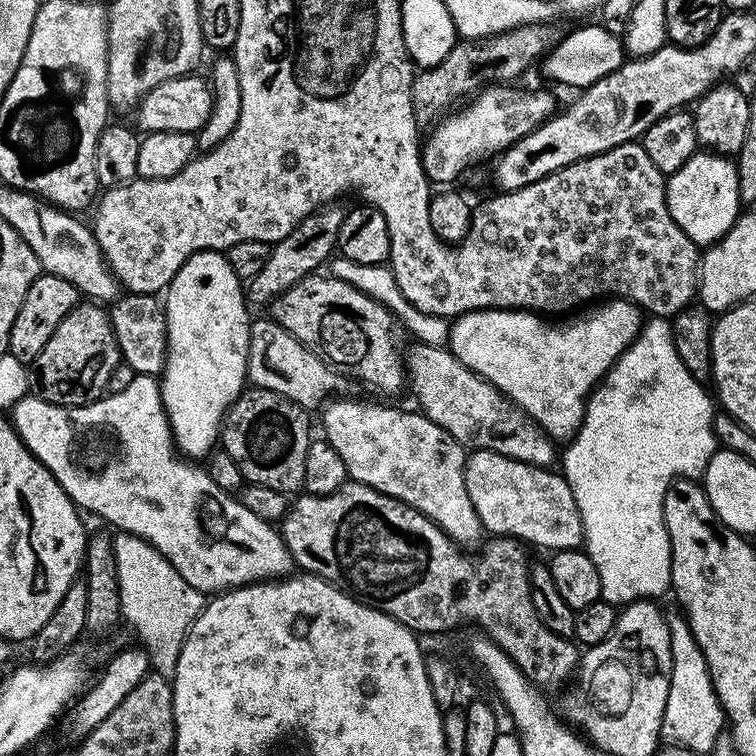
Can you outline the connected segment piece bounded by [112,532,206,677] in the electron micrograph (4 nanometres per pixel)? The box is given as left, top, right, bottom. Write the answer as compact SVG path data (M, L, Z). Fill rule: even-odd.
M120 532L113 539L114 562L118 570L121 617L140 635L139 643L146 649L151 671L171 677L178 666L180 651L190 626L206 603L205 593L199 592L154 546L129 532Z

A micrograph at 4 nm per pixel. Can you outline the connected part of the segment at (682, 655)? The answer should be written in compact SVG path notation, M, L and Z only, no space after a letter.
M669 615L668 633L670 634L670 654L672 655L672 673L670 674L670 694L666 694L664 711L665 741L681 744L684 748L698 754L711 753L717 747L720 731L725 731L726 717L720 706L720 699L712 685L712 679L706 666L706 658L690 630L683 615Z

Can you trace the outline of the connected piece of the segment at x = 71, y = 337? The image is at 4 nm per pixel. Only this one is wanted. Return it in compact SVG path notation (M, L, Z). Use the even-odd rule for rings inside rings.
M96 302L77 304L74 310L70 310L70 314L66 314L66 318L62 318L58 330L54 330L50 342L46 342L46 347L42 349L42 354L38 354L38 358L34 361L34 384L35 387L36 384L40 387L38 395L41 400L63 408L77 408L83 404L93 404L95 400L105 395L110 382L110 374L114 374L114 370L122 361L112 317L105 309L103 312L100 308L103 307Z

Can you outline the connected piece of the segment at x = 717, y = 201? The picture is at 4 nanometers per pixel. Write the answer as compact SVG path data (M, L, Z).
M697 150L682 166L682 170L667 177L664 189L666 202L674 222L697 246L717 244L742 215L742 201L738 190L738 170L735 159L719 156L717 152Z

